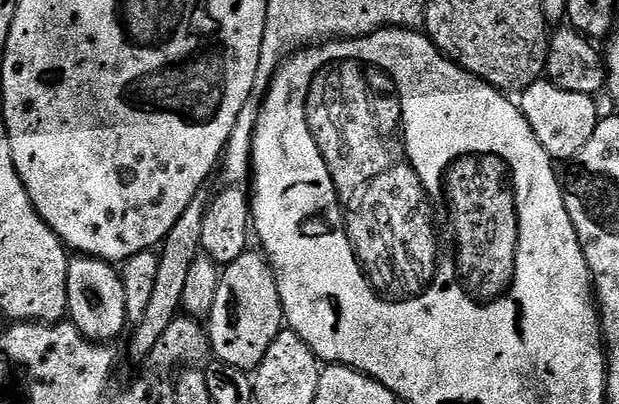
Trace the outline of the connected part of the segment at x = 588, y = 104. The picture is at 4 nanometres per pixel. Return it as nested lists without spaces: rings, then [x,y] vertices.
[[[541,78],[519,93],[518,107],[530,122],[538,142],[546,149],[553,161],[579,157],[580,151],[590,142],[598,125],[595,99],[586,94],[574,94],[562,90],[557,84]]]

